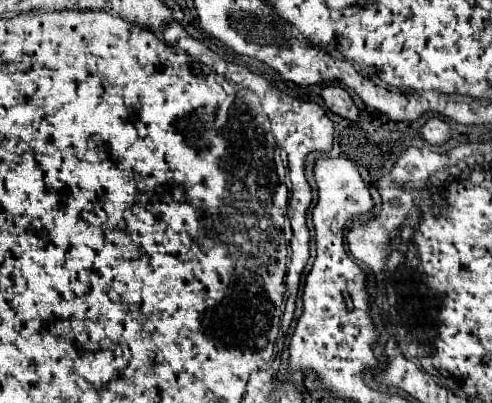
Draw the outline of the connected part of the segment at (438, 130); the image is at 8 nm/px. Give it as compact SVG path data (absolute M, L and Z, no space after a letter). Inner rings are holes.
M430 118L424 126L422 126L422 136L432 144L432 146L444 146L450 138L450 128L444 120L440 118Z

